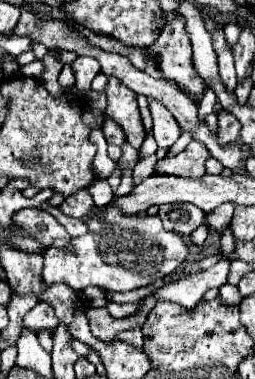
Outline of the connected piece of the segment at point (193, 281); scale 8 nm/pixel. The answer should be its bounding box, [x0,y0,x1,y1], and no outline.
[151,259,229,309]

